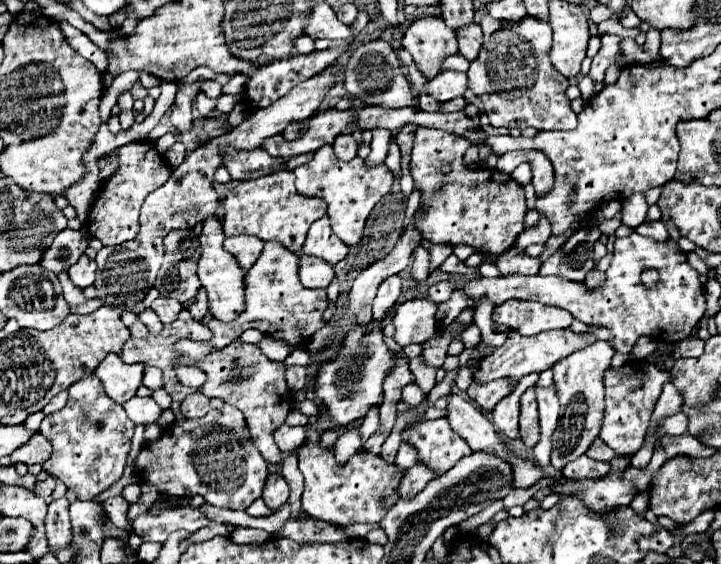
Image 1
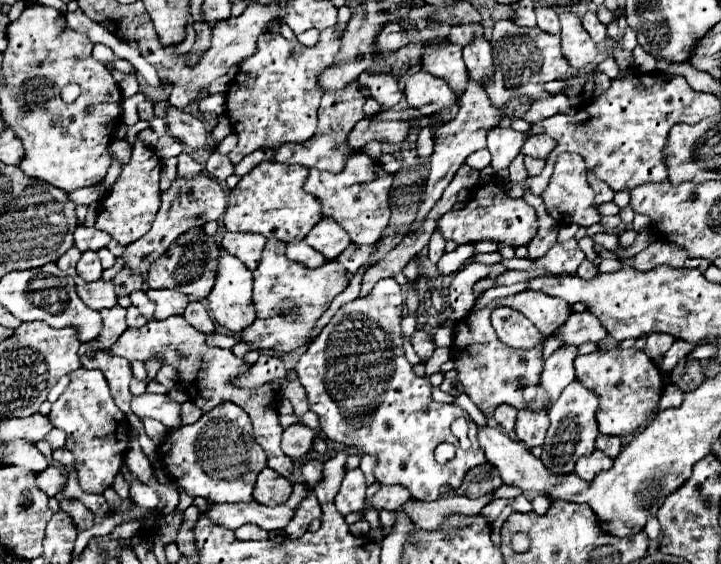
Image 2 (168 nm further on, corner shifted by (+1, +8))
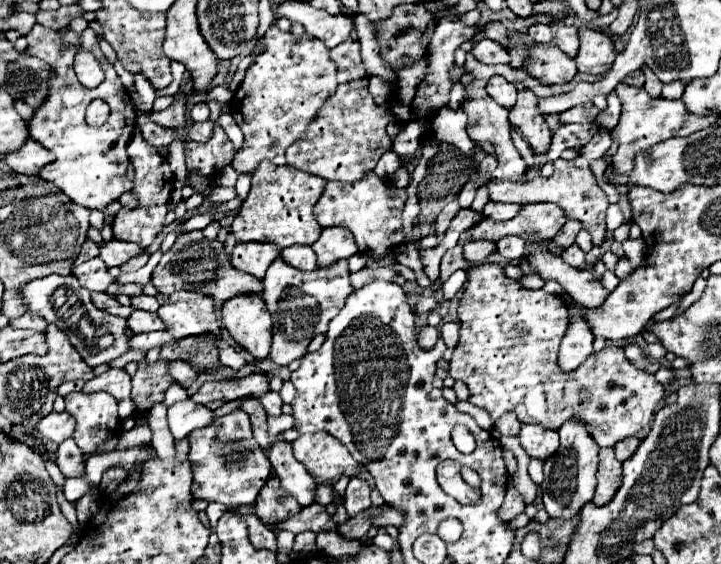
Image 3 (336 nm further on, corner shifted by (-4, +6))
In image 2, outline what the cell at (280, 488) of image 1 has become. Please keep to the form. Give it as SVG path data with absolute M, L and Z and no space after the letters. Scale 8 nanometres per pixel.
M264 468L258 474L256 486L254 486L256 502L266 506L278 506L286 502L290 494L292 494L292 484L284 476L278 476L278 472L274 472L272 468Z

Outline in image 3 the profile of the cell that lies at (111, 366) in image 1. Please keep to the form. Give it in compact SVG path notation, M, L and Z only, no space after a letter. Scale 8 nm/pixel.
M109 368L105 374L95 376L83 388L87 394L93 392L109 392L119 404L119 418L127 418L133 414L133 400L131 400L131 376L125 370Z

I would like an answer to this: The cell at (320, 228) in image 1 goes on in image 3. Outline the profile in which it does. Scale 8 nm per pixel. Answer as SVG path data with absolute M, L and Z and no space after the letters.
M325 228L319 240L313 244L313 250L317 254L319 268L325 268L343 258L351 258L353 254L359 252L347 228Z

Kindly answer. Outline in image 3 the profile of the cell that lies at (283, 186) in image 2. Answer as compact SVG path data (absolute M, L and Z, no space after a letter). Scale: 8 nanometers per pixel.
M261 162L251 178L251 192L231 224L231 232L237 242L271 242L279 246L279 250L293 244L309 246L321 234L321 226L313 216L313 206L321 198L323 190L325 180L319 176L311 176L291 166Z

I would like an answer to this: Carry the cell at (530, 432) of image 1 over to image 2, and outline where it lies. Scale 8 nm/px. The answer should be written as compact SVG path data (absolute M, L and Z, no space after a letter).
M522 408L518 410L518 418L516 418L516 436L526 444L526 448L542 446L548 424L550 422L546 410L540 408L538 412L534 412L534 408Z

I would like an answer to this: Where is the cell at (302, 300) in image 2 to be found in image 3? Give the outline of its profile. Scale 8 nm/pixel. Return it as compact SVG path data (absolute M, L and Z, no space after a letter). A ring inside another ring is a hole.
M277 258L263 278L265 292L263 302L273 316L273 344L271 344L271 360L279 366L289 366L293 360L299 360L307 354L307 346L317 334L327 334L327 324L331 318L339 314L345 306L347 296L353 292L349 282L349 266L347 260L335 262L327 268L315 268L311 272L301 272L281 258ZM315 298L315 300L307 300Z

